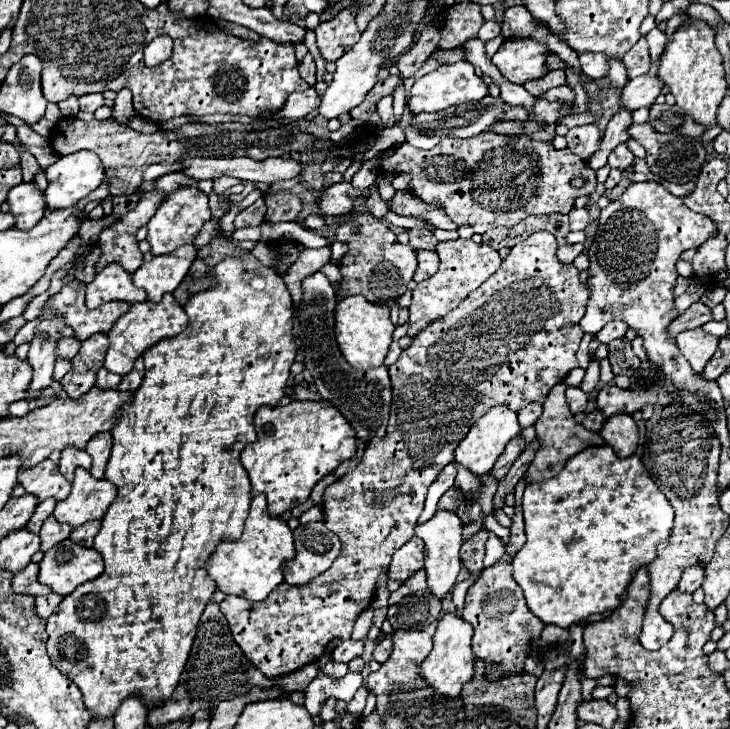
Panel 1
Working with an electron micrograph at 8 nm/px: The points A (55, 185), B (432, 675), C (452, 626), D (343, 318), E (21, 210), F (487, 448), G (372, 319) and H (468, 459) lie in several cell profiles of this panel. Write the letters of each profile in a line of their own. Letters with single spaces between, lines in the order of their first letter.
A
B C
D G
E
F H

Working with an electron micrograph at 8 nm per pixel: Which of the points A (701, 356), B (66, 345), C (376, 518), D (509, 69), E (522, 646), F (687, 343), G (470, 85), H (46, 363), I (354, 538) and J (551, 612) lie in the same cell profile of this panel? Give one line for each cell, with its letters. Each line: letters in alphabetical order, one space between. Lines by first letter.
A F
B
C I
D
E
G
H
J

